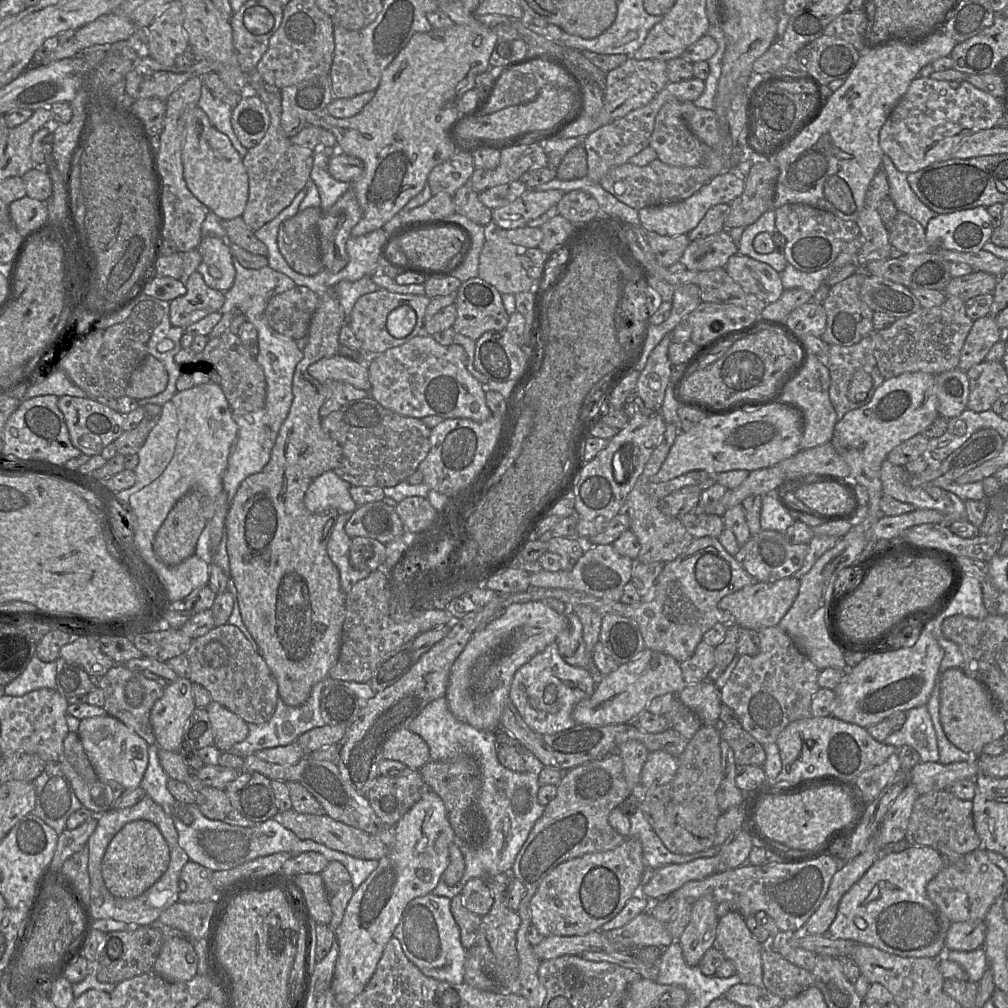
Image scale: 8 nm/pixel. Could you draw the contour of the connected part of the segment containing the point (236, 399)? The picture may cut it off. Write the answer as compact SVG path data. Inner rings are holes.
M226 331L209 339L197 361L211 364L218 372L221 388L233 413L252 413L264 407L267 387L264 371L237 335Z

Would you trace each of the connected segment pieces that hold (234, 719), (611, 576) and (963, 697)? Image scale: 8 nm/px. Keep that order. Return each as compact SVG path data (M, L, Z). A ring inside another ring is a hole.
M216 701L206 707L213 729L214 744L221 752L228 752L236 743L246 739L248 723Z
M612 544L586 546L585 553L572 570L557 572L541 570L541 572L531 573L530 586L576 590L596 597L620 601L624 586L631 580L634 565L634 560L620 555Z
M950 668L941 677L940 722L948 740L958 749L978 757L982 748L1006 734L1006 728L1000 712L987 688L974 678L968 677L961 668Z

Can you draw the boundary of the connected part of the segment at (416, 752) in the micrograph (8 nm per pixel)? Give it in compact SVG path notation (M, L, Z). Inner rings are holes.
M408 728L397 730L389 737L383 748L383 757L387 760L402 762L406 767L415 770L419 770L431 760L427 743Z

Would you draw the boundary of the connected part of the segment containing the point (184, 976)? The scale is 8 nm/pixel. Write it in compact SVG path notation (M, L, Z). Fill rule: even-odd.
M186 936L166 937L153 971L171 983L186 982L197 974L198 955Z

